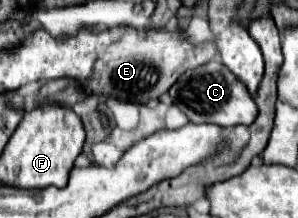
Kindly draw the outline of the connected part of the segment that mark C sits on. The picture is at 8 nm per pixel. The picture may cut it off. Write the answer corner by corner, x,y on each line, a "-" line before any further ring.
220,60
208,62
206,66
182,74
182,78
178,78
178,82
170,88
170,98
174,106
178,106
188,116
188,120
196,124
212,122
224,128
234,128
238,124
254,122
258,114
258,108
254,106
246,86

